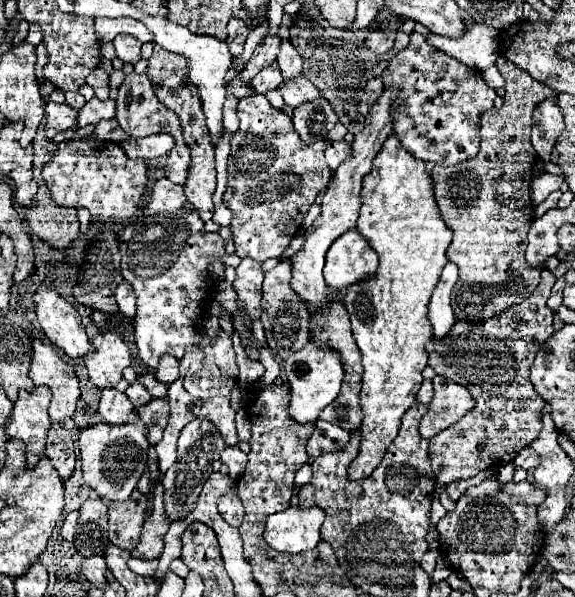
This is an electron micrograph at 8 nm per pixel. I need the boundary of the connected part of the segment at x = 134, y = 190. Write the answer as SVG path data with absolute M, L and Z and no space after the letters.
M89 136L83 140L69 140L61 142L57 148L57 154L53 160L43 168L43 180L53 196L53 200L59 206L71 206L71 208L87 208L91 216L97 222L127 222L137 214L137 206L141 202L141 196L145 194L145 182L147 182L147 168L143 160L129 160L123 154L123 148L113 142L99 142L97 138Z

